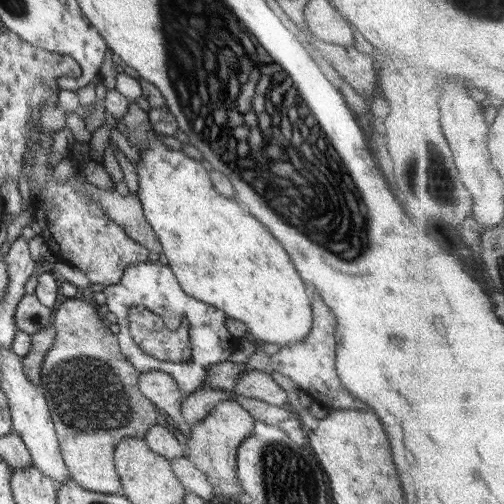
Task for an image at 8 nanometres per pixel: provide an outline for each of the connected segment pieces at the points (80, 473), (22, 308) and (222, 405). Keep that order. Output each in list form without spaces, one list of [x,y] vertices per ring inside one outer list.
[[[68,297],[58,308],[53,325],[56,338],[44,358],[38,388],[46,399],[64,464],[71,479],[84,490],[119,495],[122,486],[115,469],[115,448],[124,437],[144,439],[148,430],[157,424],[158,408],[142,395],[138,386],[140,374],[122,354],[117,334],[102,323],[94,303],[76,302],[74,297]]]
[[[25,294],[19,304],[16,305],[16,328],[26,334],[36,334],[49,327],[51,325],[50,320],[52,320],[51,309],[44,306],[35,294]]]
[[[235,400],[219,402],[209,413],[202,422],[196,422],[192,426],[190,438],[187,438],[186,455],[195,468],[201,470],[208,482],[214,486],[214,496],[224,495],[220,484],[239,482],[236,470],[237,450],[240,443],[254,430],[255,421],[249,412]]]

